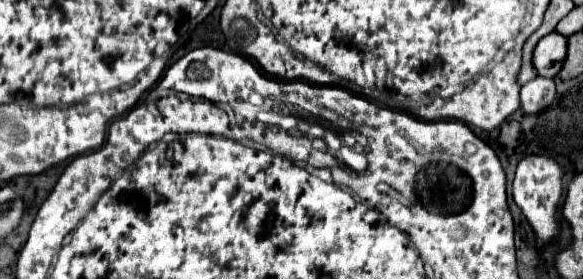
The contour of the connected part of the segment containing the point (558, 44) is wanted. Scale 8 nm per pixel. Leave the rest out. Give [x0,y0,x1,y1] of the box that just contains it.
[533,31,565,77]

